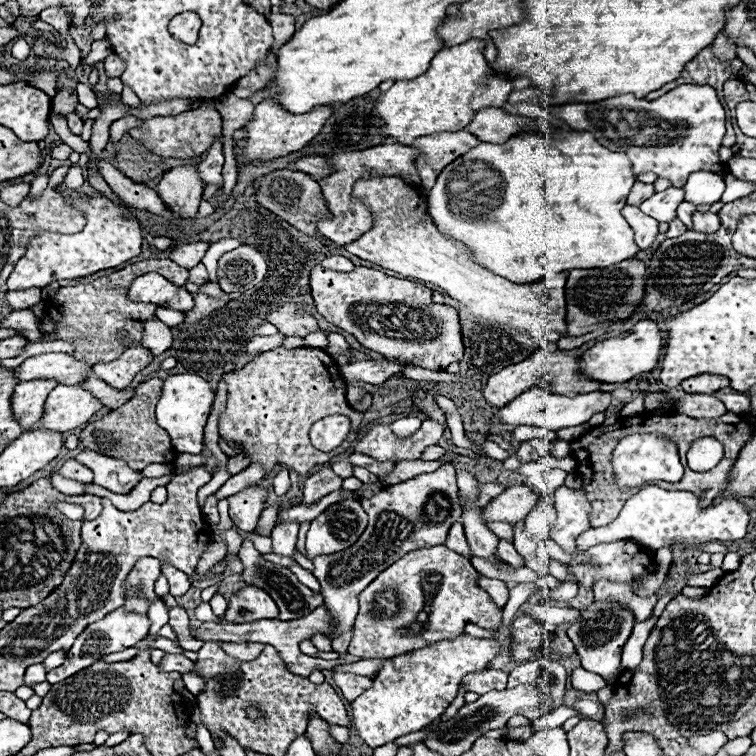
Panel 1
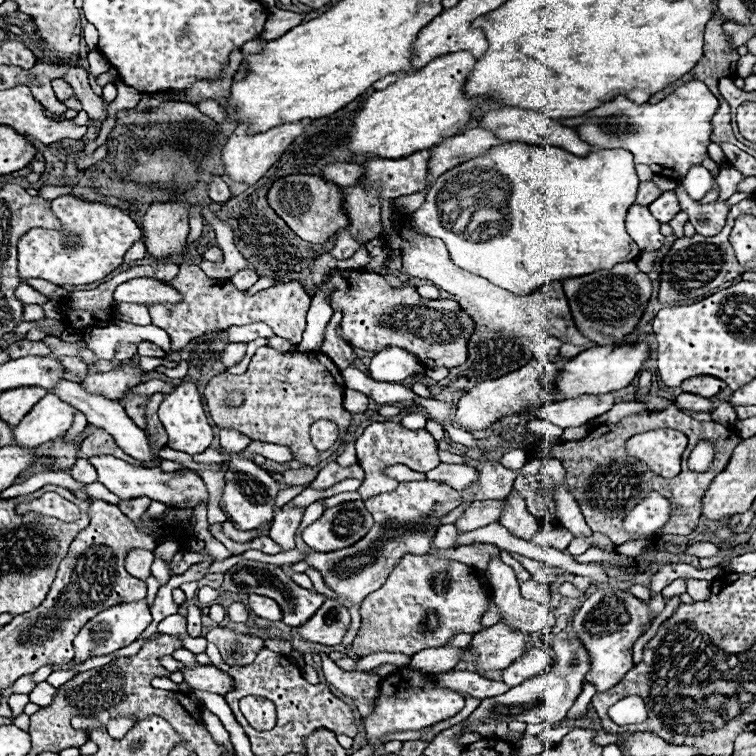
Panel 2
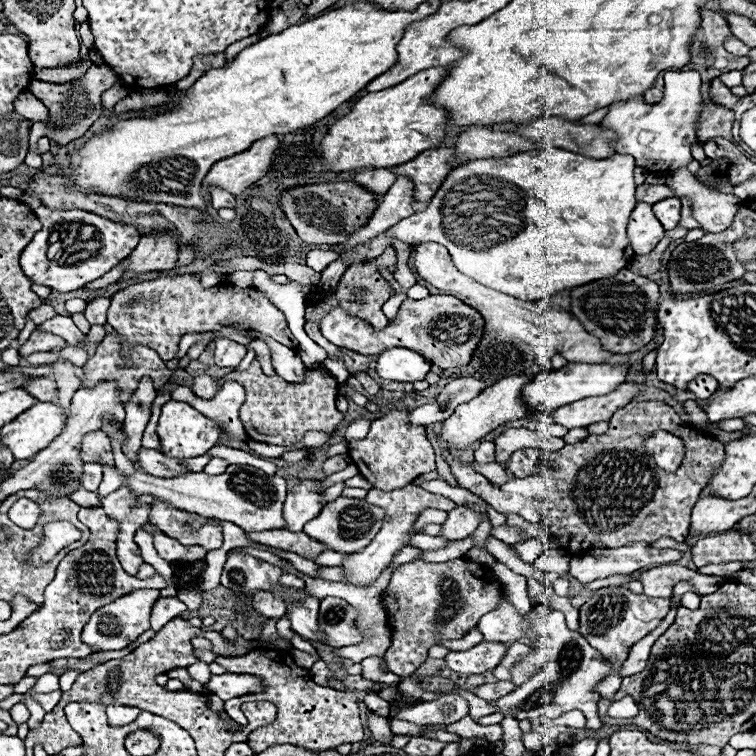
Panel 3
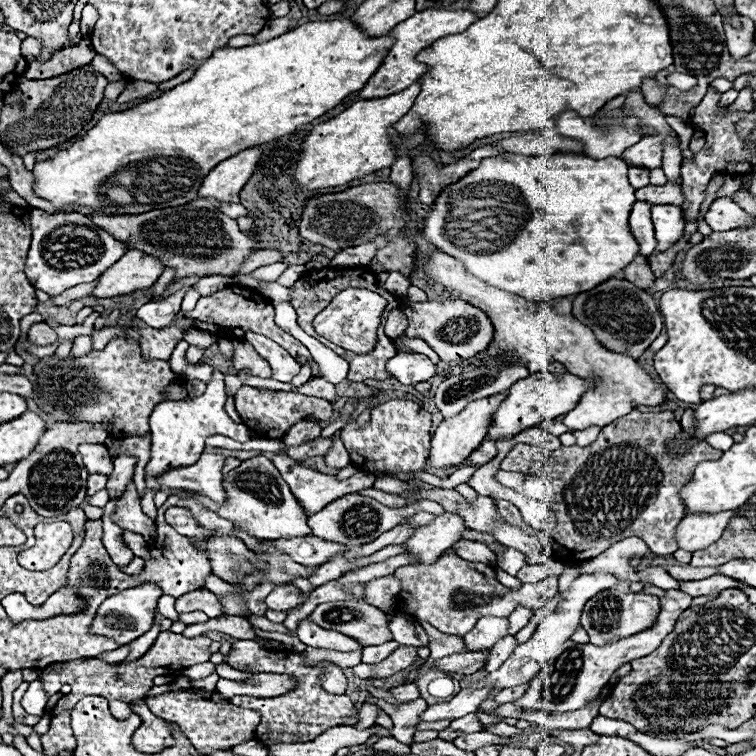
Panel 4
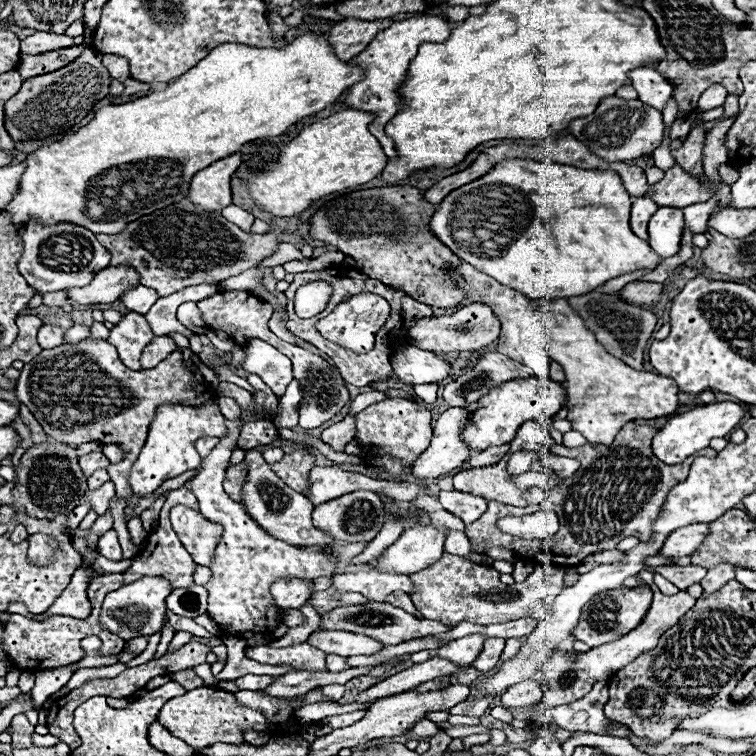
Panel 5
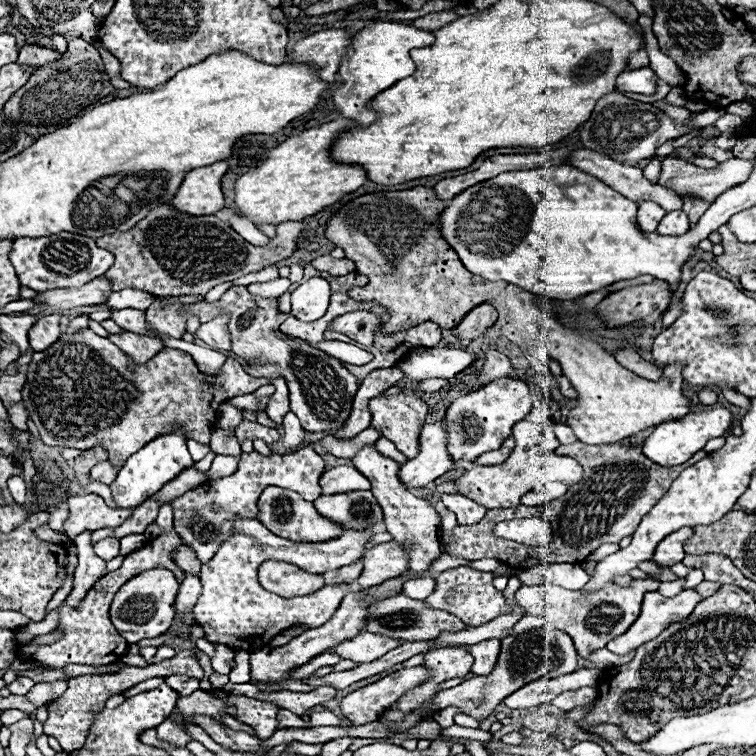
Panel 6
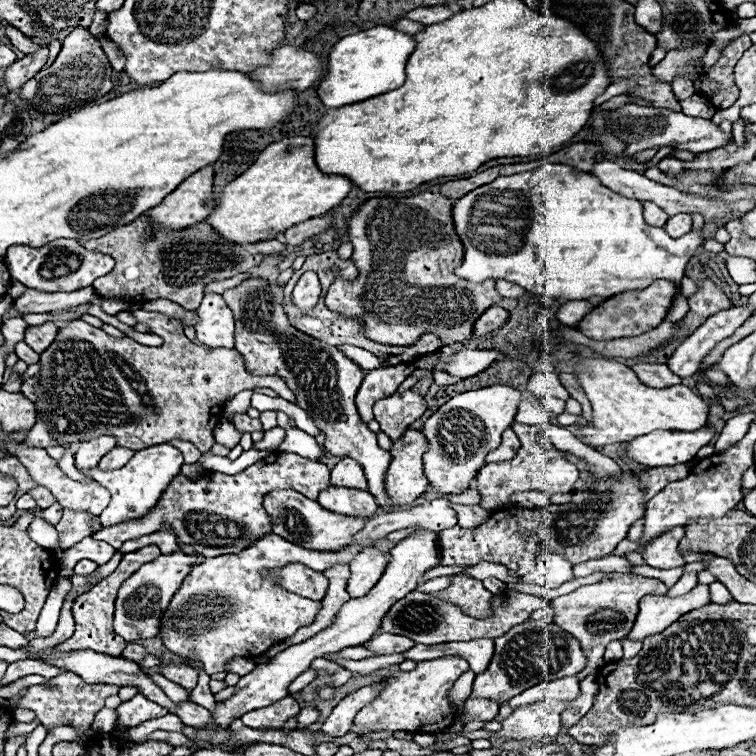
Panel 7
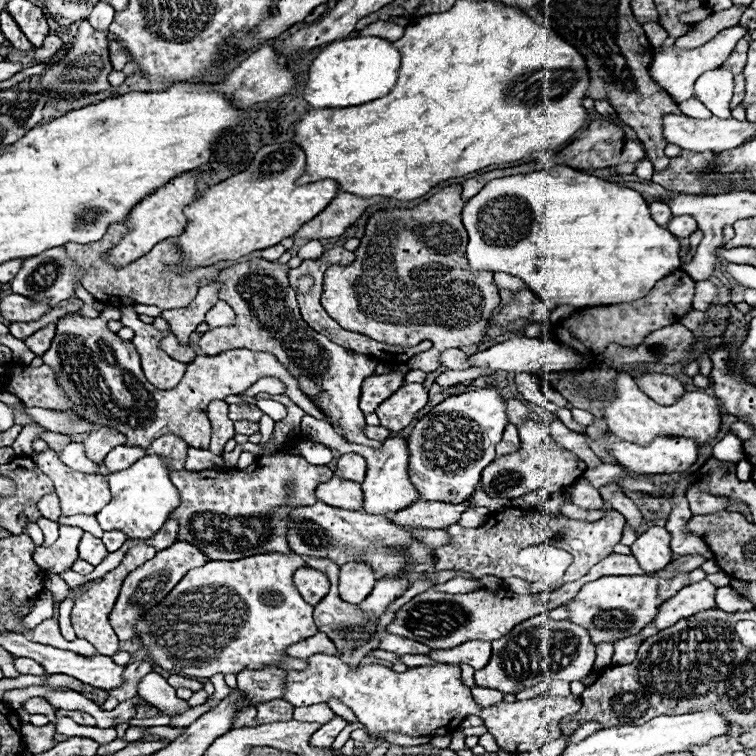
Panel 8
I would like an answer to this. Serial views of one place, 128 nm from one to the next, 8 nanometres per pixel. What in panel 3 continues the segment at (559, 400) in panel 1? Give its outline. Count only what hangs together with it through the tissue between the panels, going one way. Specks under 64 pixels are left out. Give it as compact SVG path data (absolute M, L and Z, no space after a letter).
M628 370L626 382L610 394L582 398L570 406L562 406L560 410L552 412L552 418L554 422L566 426L568 430L586 428L596 422L608 422L614 416L614 412L624 408L628 402L636 400L638 394L640 394L640 388L634 386L632 372Z

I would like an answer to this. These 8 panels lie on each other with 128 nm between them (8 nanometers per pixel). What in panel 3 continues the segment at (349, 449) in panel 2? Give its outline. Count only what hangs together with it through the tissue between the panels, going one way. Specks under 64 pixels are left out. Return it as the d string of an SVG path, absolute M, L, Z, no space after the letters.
M366 418L354 420L354 422L346 428L346 438L350 438L350 440L362 440L362 438L366 438L368 428L370 428L370 420L366 420Z

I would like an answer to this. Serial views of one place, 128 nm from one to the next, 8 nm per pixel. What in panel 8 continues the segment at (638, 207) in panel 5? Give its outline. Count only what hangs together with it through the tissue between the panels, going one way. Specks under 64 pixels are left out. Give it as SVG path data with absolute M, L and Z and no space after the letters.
M652 202L652 204L650 204L650 214L652 214L652 218L654 218L660 226L666 226L666 224L668 224L668 218L672 218L670 206L664 204L664 202Z

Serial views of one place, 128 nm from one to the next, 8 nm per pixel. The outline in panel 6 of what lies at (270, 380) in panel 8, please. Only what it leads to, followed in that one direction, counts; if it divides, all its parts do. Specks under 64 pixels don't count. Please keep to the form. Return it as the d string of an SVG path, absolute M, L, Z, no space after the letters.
M224 402L224 404L220 406L220 418L218 418L218 424L220 424L224 430L234 432L236 426L242 422L242 414L244 414L242 408L236 408L236 406Z

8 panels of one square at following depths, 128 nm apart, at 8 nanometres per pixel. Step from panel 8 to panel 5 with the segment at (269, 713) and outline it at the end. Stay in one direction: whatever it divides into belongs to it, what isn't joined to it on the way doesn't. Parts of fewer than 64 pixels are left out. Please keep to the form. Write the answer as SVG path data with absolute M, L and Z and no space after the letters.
M200 686L192 692L186 692L182 696L168 700L164 704L164 708L160 710L158 720L166 730L170 730L176 738L188 742L188 746L192 746L194 750L202 750L212 744L218 744L218 742L242 744L244 742L244 738L242 738L244 728L252 728L258 732L270 730L268 720L264 718L264 714L260 710L246 708L236 702L234 694L224 692L224 690L216 690L216 688L208 688L208 686Z

